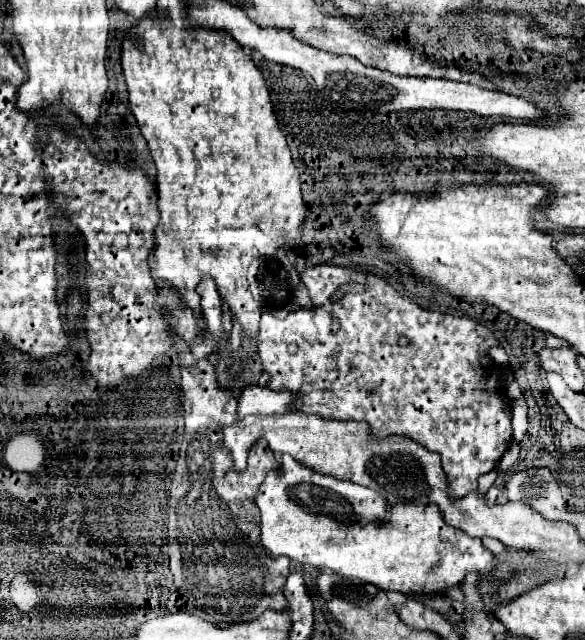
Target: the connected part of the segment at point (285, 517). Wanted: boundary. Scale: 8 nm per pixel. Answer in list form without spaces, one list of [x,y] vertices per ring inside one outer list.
[[[288,454],[280,456],[280,464],[282,470],[268,472],[258,488],[258,494],[254,496],[254,502],[260,510],[260,542],[272,556],[288,556],[290,560],[304,566],[314,566],[320,572],[358,578],[362,582],[374,584],[380,590],[396,590],[406,596],[448,594],[452,588],[462,588],[466,574],[470,572],[478,574],[476,586],[490,584],[500,590],[518,574],[516,568],[508,566],[506,562],[498,562],[478,538],[448,526],[436,504],[390,506],[378,492],[348,480],[338,480],[334,476],[308,470]]]

